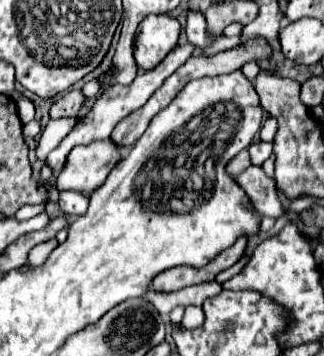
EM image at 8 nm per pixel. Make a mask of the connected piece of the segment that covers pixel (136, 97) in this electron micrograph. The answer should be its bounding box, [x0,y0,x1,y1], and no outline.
[46,44,194,186]

